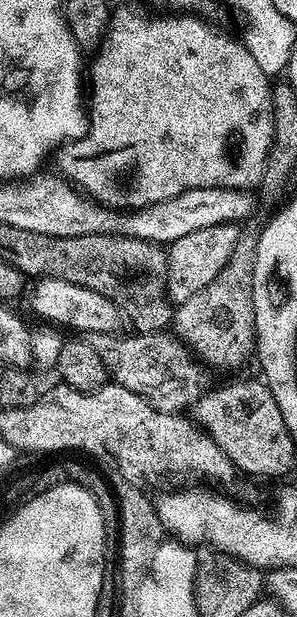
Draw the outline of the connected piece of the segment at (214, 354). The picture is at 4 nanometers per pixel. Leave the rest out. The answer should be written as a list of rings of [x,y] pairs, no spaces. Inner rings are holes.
[[[242,228],[238,232],[234,250],[231,251],[231,259],[227,259],[217,278],[211,283],[207,283],[207,287],[203,287],[203,291],[195,291],[195,295],[191,295],[191,299],[180,302],[173,310],[172,332],[202,366],[205,364],[210,365],[213,369],[237,369],[248,357],[254,356],[257,328],[255,327],[255,307],[253,306],[253,272],[255,271],[258,236],[256,228],[254,230]]]

